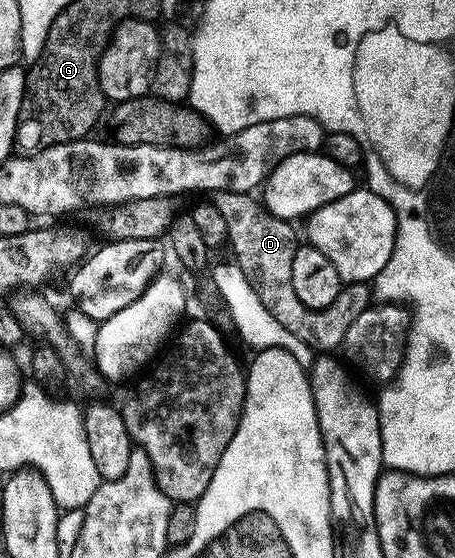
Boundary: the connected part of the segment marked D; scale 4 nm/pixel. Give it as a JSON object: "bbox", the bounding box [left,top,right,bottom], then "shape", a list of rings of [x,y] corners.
{"bbox":[213,190,373,352],"shape":[[[228,190],[214,195],[213,205],[227,221],[229,246],[241,260],[243,275],[251,282],[253,292],[269,308],[269,312],[289,332],[293,332],[302,342],[316,352],[335,352],[342,347],[345,334],[353,325],[353,320],[361,316],[373,302],[373,290],[366,282],[349,282],[329,308],[314,310],[301,302],[293,288],[293,256],[299,249],[300,239],[295,239],[295,230],[286,218],[278,218],[268,212],[266,205],[254,193],[234,194]]]}

